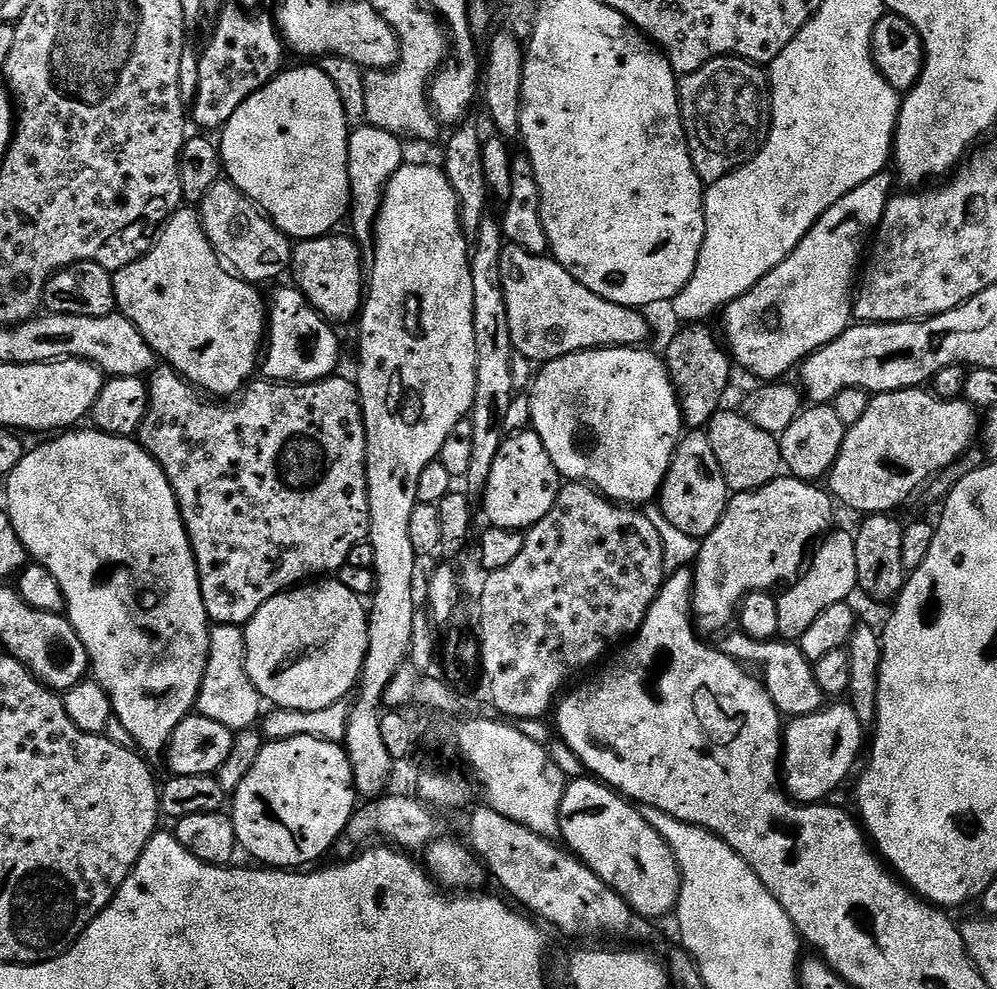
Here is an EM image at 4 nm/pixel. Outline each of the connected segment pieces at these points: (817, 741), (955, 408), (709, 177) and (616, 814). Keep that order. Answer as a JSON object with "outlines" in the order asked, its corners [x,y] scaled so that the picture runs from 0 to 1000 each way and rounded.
{"outlines":[[[[847,708],[834,712],[814,723],[795,725],[785,739],[786,795],[798,812],[819,813],[829,810],[832,807],[830,805],[852,785],[866,750],[868,753],[869,736],[861,722],[857,721],[855,712]]],[[[927,390],[876,399],[872,403],[869,419],[865,419],[865,423],[861,423],[861,427],[848,436],[845,455],[828,482],[829,492],[842,509],[844,506],[849,513],[856,514],[859,518],[898,519],[898,514],[905,513],[927,488],[928,492],[964,463],[970,462],[978,450],[975,448],[978,445],[980,448],[984,437],[984,418],[966,402],[946,404]]],[[[717,57],[700,72],[683,76],[680,88],[682,120],[686,123],[692,160],[700,180],[707,187],[728,180],[728,176],[740,172],[764,152],[770,142],[770,132],[774,129],[774,87],[771,74],[763,66],[745,61],[743,57]]],[[[597,788],[578,789],[566,798],[564,815],[562,816],[561,848],[570,860],[581,867],[589,878],[596,880],[608,896],[620,903],[636,921],[647,928],[659,928],[675,921],[682,907],[682,877],[678,874],[678,865],[672,859],[670,852],[644,827],[641,816],[631,811],[623,802],[613,798],[609,793]]]]}

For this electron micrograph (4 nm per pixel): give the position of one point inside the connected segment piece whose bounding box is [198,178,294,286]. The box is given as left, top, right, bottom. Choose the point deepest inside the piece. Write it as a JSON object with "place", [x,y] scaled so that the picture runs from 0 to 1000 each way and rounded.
{"place":[251,247]}

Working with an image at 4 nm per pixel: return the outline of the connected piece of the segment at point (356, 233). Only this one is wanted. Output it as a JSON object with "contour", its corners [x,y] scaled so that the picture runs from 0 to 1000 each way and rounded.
{"contour":[[[366,126],[359,131],[354,130],[349,140],[349,175],[353,208],[351,211],[352,236],[358,246],[372,246],[375,241],[378,217],[381,214],[385,190],[390,180],[398,174],[405,165],[403,159],[402,141],[389,132],[379,131],[373,126]]]}

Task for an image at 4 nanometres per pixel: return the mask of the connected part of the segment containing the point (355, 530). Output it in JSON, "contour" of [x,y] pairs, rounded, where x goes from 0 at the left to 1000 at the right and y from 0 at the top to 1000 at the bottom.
{"contour":[[[168,370],[152,373],[146,384],[148,390],[148,414],[138,438],[138,448],[162,471],[166,483],[177,501],[183,520],[183,528],[189,537],[197,575],[201,581],[201,596],[209,626],[214,632],[248,632],[259,617],[271,605],[290,598],[314,584],[340,579],[349,569],[351,556],[359,549],[369,546],[371,516],[369,515],[369,448],[365,434],[365,413],[361,408],[361,393],[356,387],[334,378],[328,384],[314,388],[278,388],[272,384],[257,382],[244,393],[242,408],[220,413],[220,407],[206,402],[197,389],[189,387],[184,380]]]}

